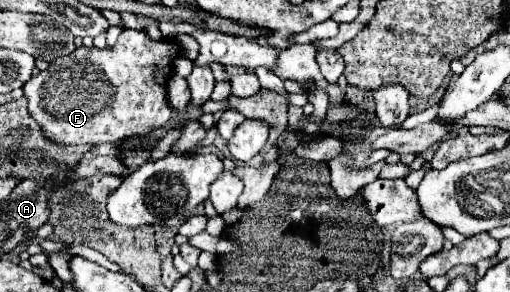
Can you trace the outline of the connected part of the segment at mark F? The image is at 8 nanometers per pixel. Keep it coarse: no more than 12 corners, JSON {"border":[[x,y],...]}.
{"border":[[126,29],[22,89],[42,135],[100,145],[168,123],[174,41]]}

